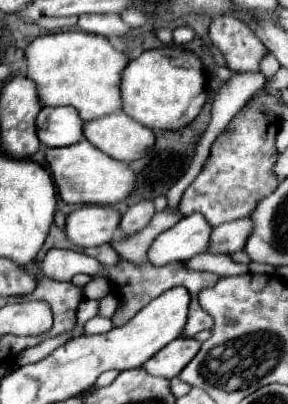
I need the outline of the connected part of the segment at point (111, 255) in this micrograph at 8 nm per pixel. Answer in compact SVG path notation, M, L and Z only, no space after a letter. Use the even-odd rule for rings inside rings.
M108 244L88 248L88 250L82 250L82 252L86 252L88 256L94 256L102 266L114 266L114 264L118 264L118 258L120 258Z

